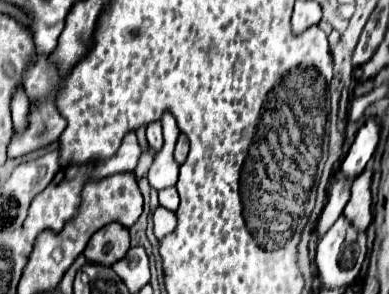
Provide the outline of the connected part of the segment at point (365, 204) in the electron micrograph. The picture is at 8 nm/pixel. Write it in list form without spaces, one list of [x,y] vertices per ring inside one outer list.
[[[365,170],[361,176],[357,176],[357,180],[353,182],[353,188],[351,188],[351,200],[343,212],[343,216],[359,230],[367,230],[367,226],[371,224],[371,218],[369,218],[371,178],[373,178],[371,170]]]

